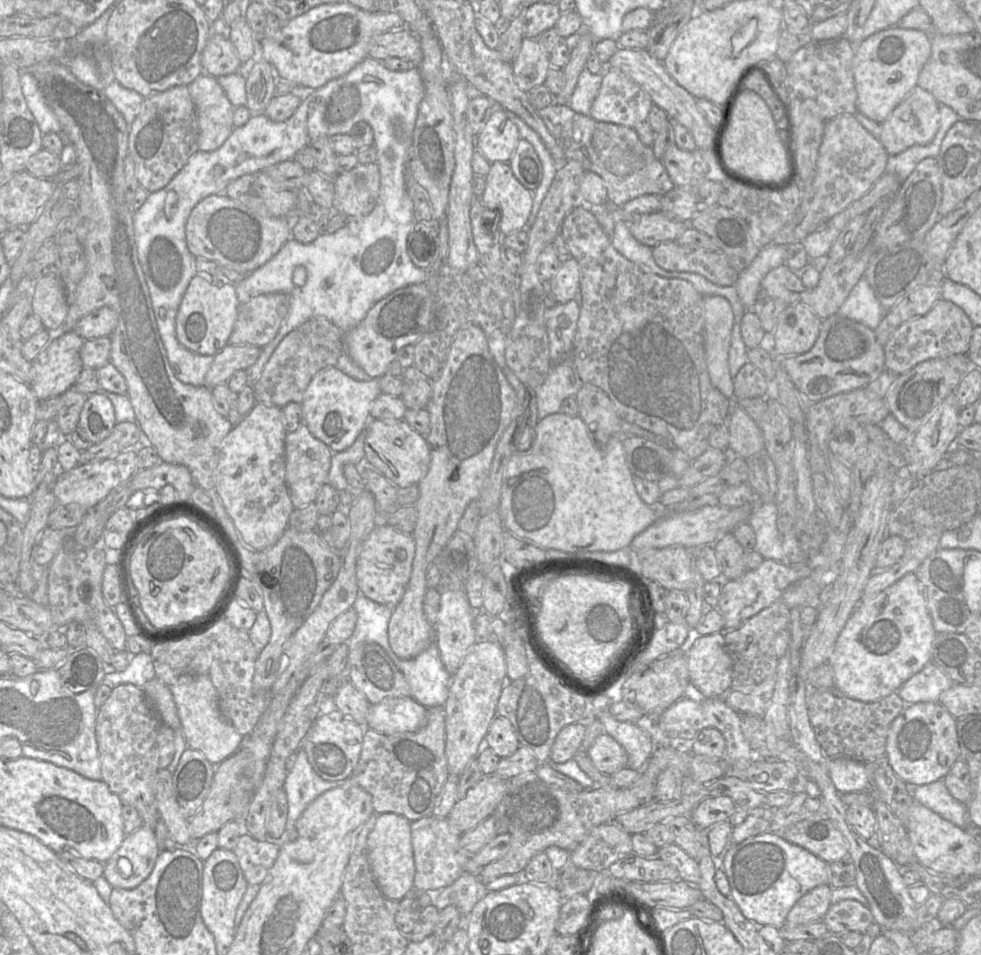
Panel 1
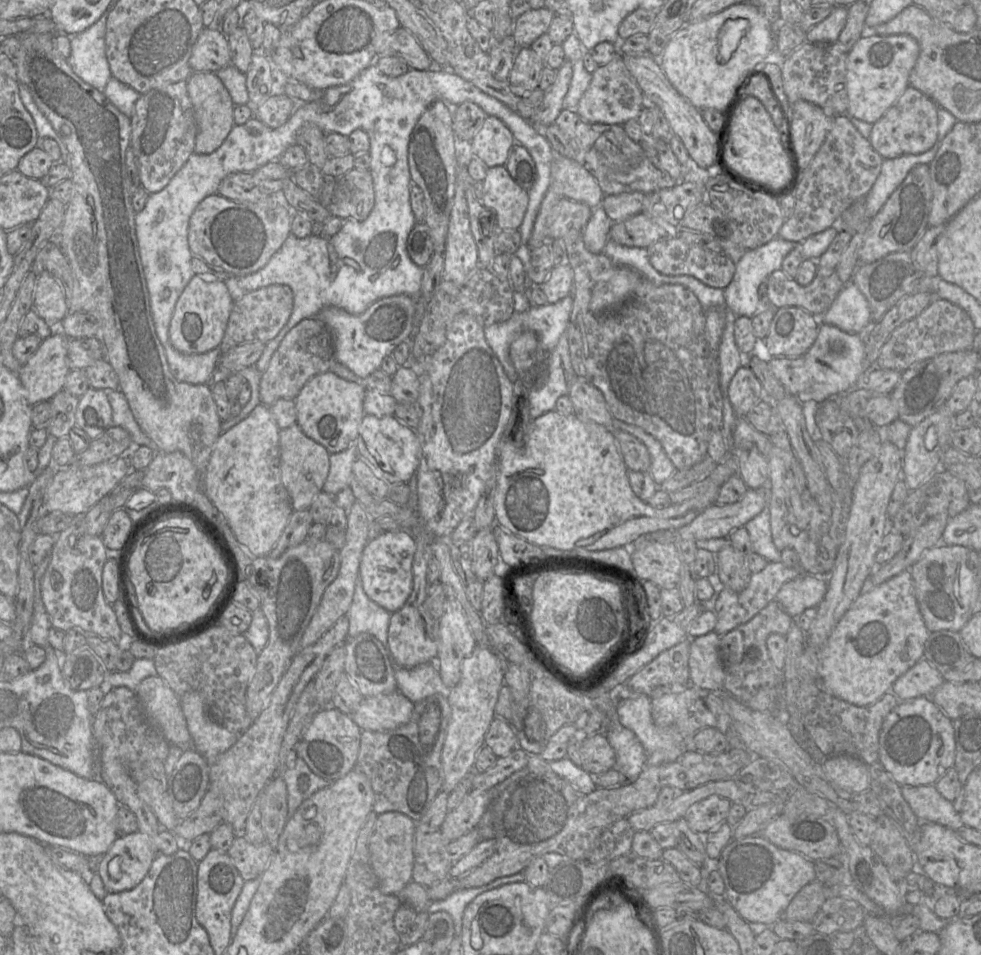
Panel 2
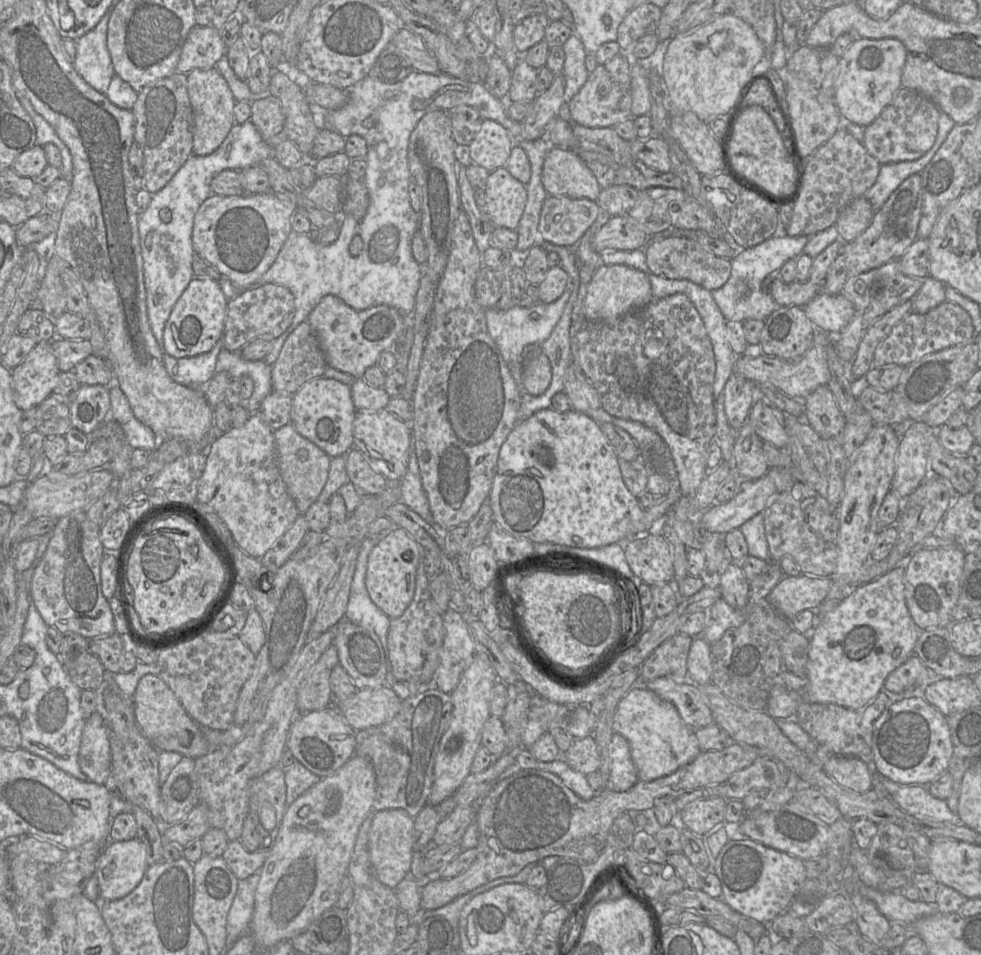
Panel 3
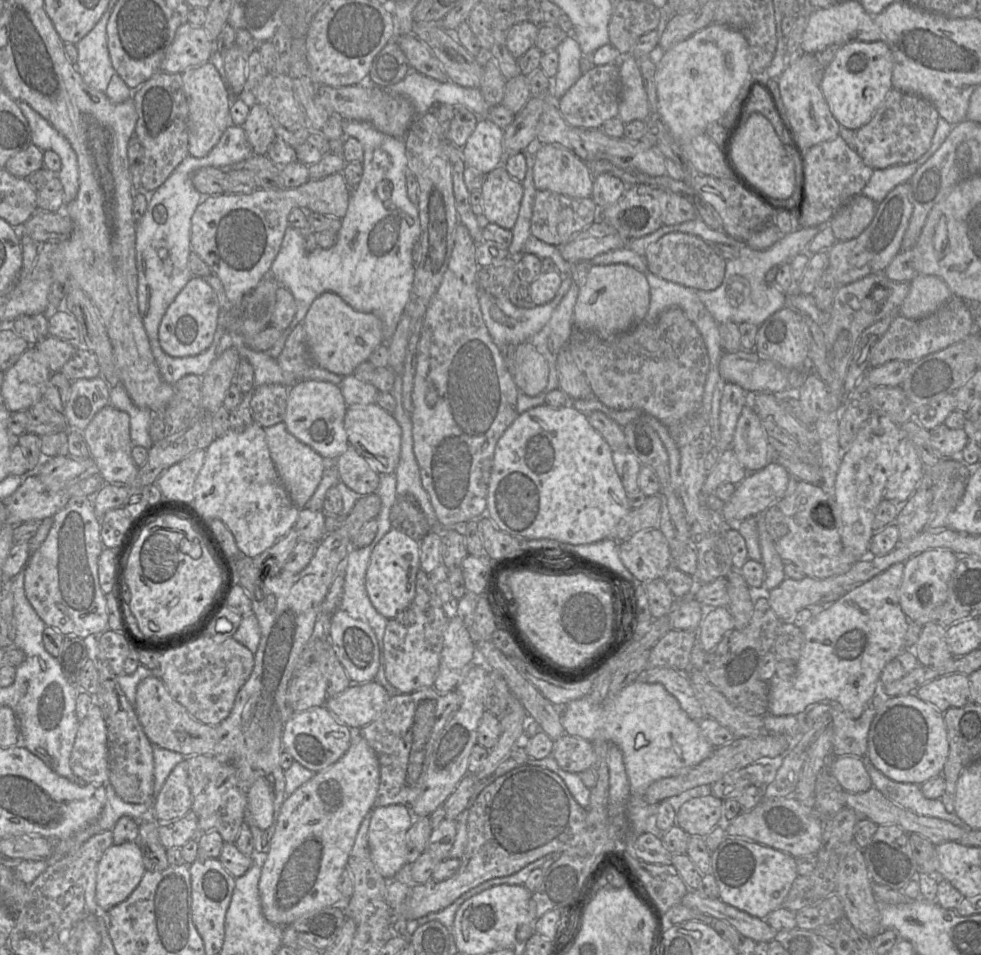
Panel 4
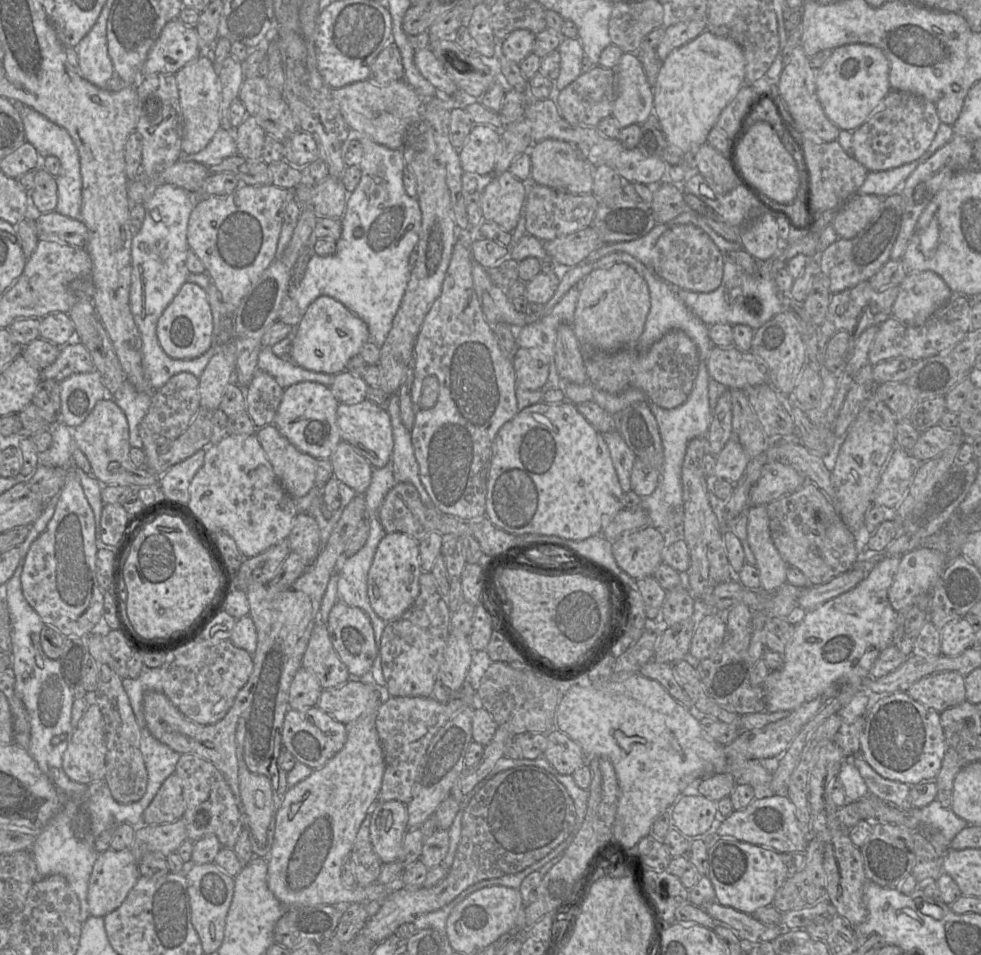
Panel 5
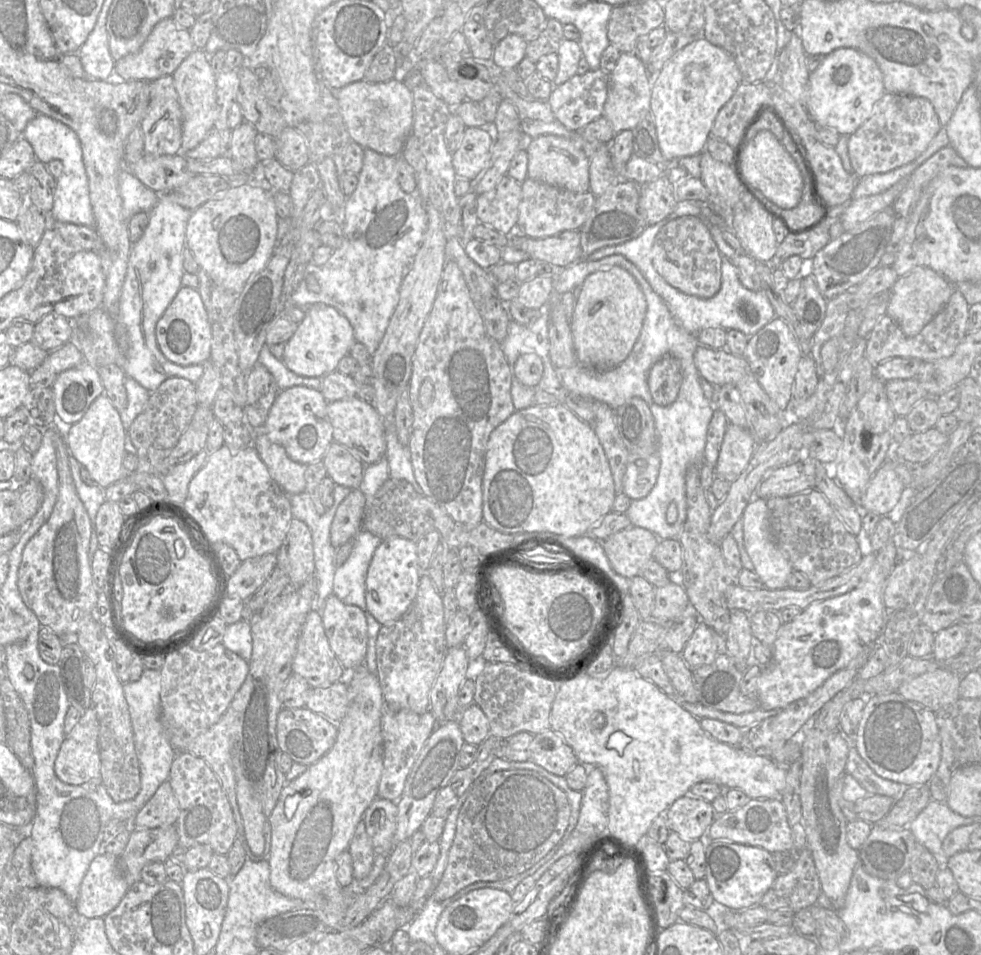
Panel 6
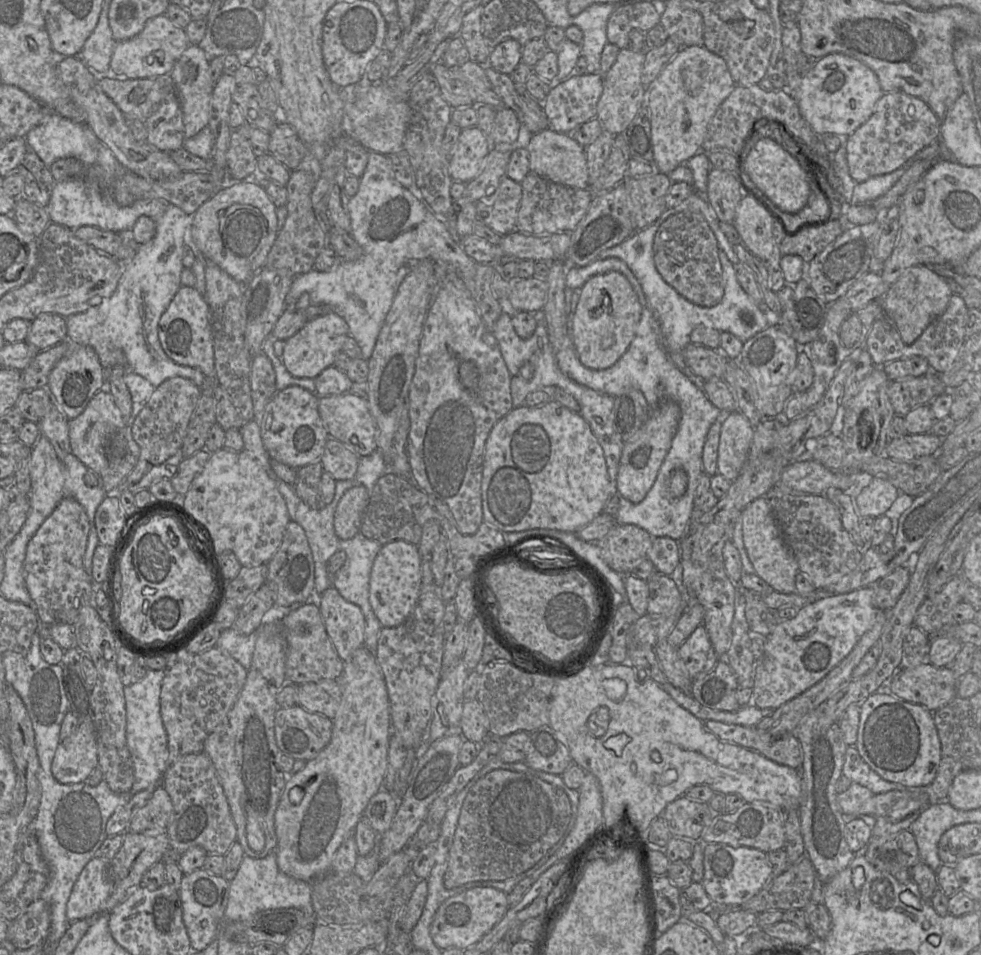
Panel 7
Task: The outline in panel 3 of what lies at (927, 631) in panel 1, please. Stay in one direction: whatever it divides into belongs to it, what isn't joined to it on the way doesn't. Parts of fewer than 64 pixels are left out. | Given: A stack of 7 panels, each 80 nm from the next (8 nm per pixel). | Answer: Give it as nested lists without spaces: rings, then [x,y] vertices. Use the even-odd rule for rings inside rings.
[[[899,565],[875,580],[862,584],[844,598],[835,609],[818,619],[809,633],[807,685],[801,691],[789,690],[783,682],[772,681],[766,712],[773,719],[792,719],[802,703],[831,703],[859,709],[884,688],[888,675],[914,655],[915,644],[923,630],[913,621],[905,599],[905,568]]]

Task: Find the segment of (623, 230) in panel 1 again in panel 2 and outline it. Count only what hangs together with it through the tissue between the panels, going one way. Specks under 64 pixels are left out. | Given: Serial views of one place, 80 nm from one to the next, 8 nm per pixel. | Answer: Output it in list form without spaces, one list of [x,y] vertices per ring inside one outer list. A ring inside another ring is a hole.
[[[609,239],[603,253],[616,265],[631,268],[649,281],[652,281],[653,277],[670,279],[651,265],[647,248],[627,247]]]

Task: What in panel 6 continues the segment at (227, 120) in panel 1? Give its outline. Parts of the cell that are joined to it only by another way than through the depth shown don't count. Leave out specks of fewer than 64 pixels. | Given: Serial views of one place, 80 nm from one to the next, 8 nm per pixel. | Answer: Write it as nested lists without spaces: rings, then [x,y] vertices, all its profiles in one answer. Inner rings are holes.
[[[195,49],[172,74],[183,113],[181,152],[194,149],[214,128],[217,118],[217,76],[212,71],[210,56],[204,50]]]

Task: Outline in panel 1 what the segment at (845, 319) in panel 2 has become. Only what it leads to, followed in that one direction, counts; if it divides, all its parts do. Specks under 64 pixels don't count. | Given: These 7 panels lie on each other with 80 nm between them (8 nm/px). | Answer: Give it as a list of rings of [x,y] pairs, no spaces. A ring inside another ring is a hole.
[[[862,276],[836,314],[874,330],[886,312]]]

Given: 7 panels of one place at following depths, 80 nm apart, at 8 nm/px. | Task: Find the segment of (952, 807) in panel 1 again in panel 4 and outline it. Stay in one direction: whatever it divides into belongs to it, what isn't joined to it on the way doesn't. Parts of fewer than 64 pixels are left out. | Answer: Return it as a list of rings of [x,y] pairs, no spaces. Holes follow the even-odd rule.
[[[864,758],[864,767],[871,779],[872,787],[894,804],[919,816],[946,820],[955,826],[965,827],[956,814],[946,811],[940,799],[928,799],[920,790],[920,785],[893,781],[879,772]]]

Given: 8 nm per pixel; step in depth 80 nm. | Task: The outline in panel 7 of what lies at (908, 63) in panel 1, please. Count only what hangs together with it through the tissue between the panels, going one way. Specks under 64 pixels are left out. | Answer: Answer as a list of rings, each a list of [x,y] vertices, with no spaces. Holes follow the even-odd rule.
[[[832,53],[819,59],[790,94],[817,135],[850,136],[869,120],[884,92],[870,68],[847,55]]]

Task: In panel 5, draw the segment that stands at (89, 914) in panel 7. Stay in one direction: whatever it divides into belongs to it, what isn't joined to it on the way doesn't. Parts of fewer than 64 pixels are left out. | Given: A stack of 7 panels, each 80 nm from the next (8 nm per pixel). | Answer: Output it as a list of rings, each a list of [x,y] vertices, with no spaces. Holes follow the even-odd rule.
[[[130,849],[99,853],[89,878],[87,903],[91,916],[104,917],[117,909],[140,876]]]

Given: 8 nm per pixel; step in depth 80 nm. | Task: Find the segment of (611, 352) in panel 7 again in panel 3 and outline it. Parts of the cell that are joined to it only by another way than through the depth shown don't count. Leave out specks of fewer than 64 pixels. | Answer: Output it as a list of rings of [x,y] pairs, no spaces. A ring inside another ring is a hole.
[[[622,264],[600,265],[587,288],[584,314],[590,321],[617,322],[630,311],[649,304],[653,299],[648,275]]]

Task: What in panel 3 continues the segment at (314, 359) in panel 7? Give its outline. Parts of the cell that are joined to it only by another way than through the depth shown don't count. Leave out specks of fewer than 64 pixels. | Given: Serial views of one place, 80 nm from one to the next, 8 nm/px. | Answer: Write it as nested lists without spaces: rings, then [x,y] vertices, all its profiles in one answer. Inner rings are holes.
[[[332,294],[321,299],[307,321],[320,342],[328,365],[355,378],[362,378],[367,368],[377,365],[380,354],[392,348],[405,324],[405,318],[393,307],[378,305],[356,311]]]

